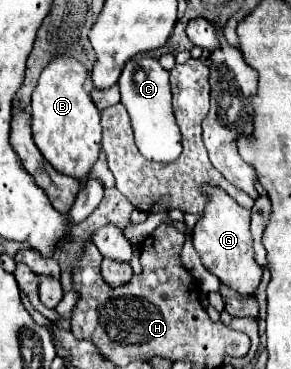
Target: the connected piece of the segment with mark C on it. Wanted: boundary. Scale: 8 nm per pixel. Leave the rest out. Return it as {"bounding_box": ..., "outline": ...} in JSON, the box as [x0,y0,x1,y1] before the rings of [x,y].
{"bounding_box":[119,57,181,161],"outline":[[[133,57],[125,63],[125,69],[119,77],[119,89],[121,89],[121,103],[125,105],[133,123],[135,143],[139,151],[153,161],[177,159],[181,153],[181,133],[175,123],[171,107],[169,71],[165,71],[157,59]]]}

